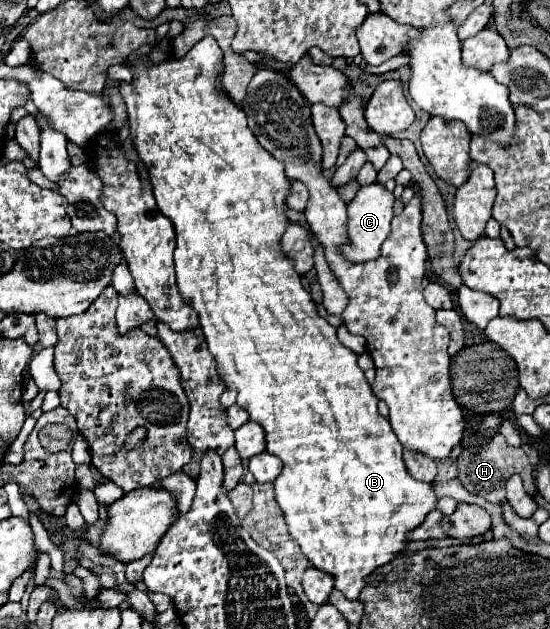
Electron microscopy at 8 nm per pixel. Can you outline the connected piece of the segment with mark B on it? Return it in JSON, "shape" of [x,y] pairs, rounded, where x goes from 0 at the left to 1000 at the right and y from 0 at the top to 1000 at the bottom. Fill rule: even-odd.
{"shape":[[[375,59],[371,65],[356,68],[335,94],[302,94],[291,103],[276,103],[269,91],[258,91],[236,110],[247,119],[247,129],[236,135],[218,132],[218,151],[233,170],[236,215],[244,218],[244,231],[247,231],[255,253],[269,266],[284,323],[291,335],[316,355],[316,364],[320,364],[316,415],[320,415],[324,459],[331,472],[345,479],[349,488],[360,494],[364,517],[378,542],[378,555],[393,568],[396,590],[411,615],[433,622],[429,641],[455,657],[455,669],[473,672],[484,685],[484,701],[487,701],[484,717],[509,727],[516,736],[516,746],[509,758],[498,765],[498,774],[502,774],[502,797],[509,809],[516,812],[531,857],[549,870],[549,879],[564,889],[564,895],[575,905],[607,914],[607,933],[615,940],[622,940],[636,955],[647,955],[655,940],[665,933],[665,917],[676,914],[676,908],[684,908],[687,901],[720,889],[742,866],[742,847],[753,844],[760,835],[767,835],[775,819],[793,809],[796,790],[789,784],[789,774],[785,768],[767,768],[742,752],[735,730],[731,730],[731,714],[727,714],[731,707],[720,688],[713,685],[705,666],[698,666],[687,657],[687,634],[676,628],[673,609],[665,606],[662,590],[647,577],[651,564],[640,561],[633,552],[625,552],[611,536],[611,520],[604,520],[593,507],[578,501],[575,482],[567,469],[549,456],[545,437],[538,434],[531,412],[509,393],[509,377],[516,374],[524,351],[527,351],[520,342],[520,313],[527,307],[527,288],[516,278],[516,262],[505,253],[498,253],[451,205],[444,176],[433,167],[425,167],[415,154],[407,154],[407,145],[396,141],[396,129],[404,119],[400,116],[404,81],[396,68],[385,59]]]}

